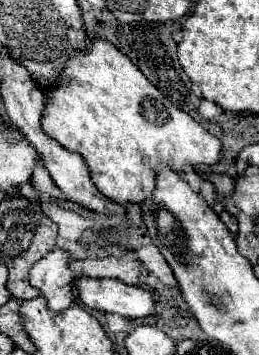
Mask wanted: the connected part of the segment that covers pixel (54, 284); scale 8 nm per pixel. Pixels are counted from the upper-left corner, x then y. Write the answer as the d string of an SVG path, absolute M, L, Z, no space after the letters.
M55 248L45 254L29 272L29 282L47 300L47 308L63 312L75 300L73 280L77 274L71 270L71 258L65 250Z

